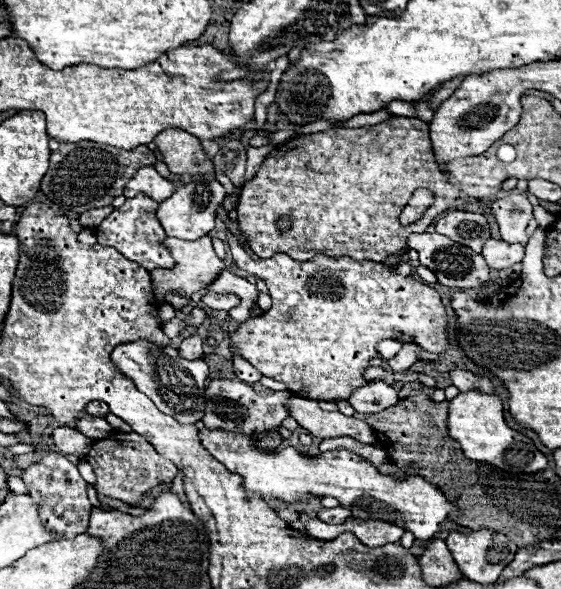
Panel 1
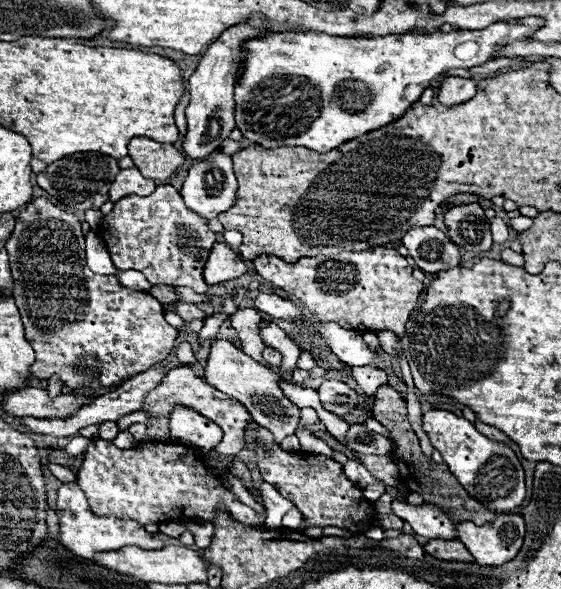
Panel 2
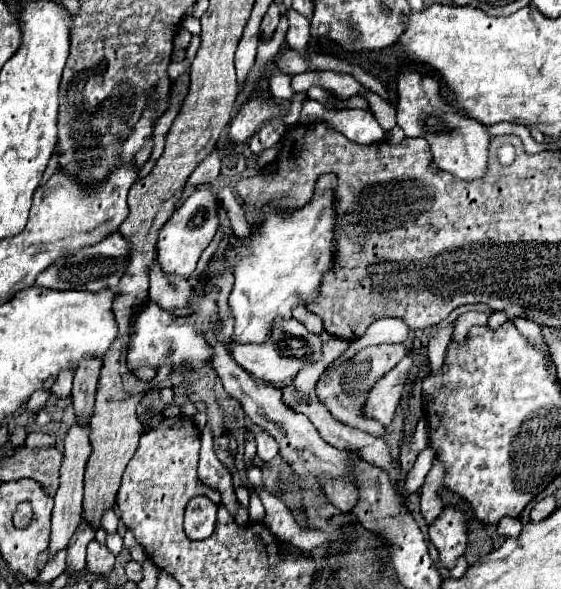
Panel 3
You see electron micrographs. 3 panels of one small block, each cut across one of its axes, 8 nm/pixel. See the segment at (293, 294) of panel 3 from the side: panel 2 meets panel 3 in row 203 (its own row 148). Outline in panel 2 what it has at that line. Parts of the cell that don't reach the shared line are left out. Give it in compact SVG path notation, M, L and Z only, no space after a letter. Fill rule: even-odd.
M528 16L528 18L520 18L520 20L508 20L508 22L496 22L496 24L490 24L488 28L482 28L482 30L454 30L454 32L430 32L430 34L424 34L424 32L406 32L406 34L390 34L390 36L382 36L382 38L374 38L374 36L362 36L362 38L346 38L346 36L330 36L330 34L324 34L324 32L278 32L278 34L268 34L264 38L256 38L256 40L250 40L246 42L244 50L246 50L246 60L244 60L244 68L242 68L242 80L236 84L236 128L244 134L244 138L260 144L260 146L266 146L266 148L280 148L280 146L306 146L310 150L316 150L316 152L330 152L334 150L336 146L348 142L348 140L354 140L366 132L372 132L372 130L378 130L386 124L390 124L392 120L398 120L400 116L406 114L406 110L418 102L420 94L430 86L430 82L444 74L446 70L452 70L452 68L474 68L474 66L480 66L492 58L496 58L496 54L510 42L516 42L516 40L528 40L540 26L542 26L542 18L534 18L534 16ZM470 42L476 44L476 52L474 54L466 54L466 50L462 50L464 54L460 54L460 46L468 46Z

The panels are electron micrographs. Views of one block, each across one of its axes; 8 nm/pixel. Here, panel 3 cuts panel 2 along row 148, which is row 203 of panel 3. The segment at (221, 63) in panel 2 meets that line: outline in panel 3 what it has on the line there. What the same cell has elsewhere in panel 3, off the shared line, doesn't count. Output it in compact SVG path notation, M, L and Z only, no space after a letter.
M196 190L184 200L184 204L172 214L172 218L162 226L158 234L158 264L166 276L190 278L196 270L196 264L212 242L218 228L218 200L210 190Z

